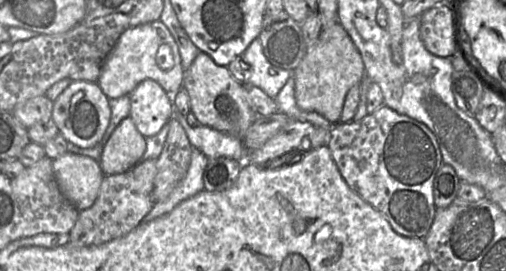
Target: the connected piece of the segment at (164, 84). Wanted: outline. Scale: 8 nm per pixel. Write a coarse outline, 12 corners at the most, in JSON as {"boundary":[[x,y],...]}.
{"boundary":[[157,20],[121,34],[97,83],[108,99],[146,79],[183,88],[174,38]]}

